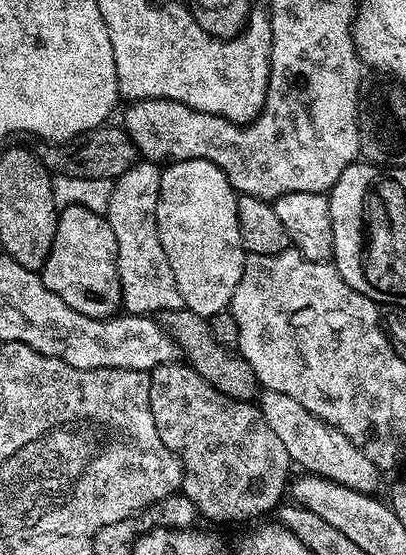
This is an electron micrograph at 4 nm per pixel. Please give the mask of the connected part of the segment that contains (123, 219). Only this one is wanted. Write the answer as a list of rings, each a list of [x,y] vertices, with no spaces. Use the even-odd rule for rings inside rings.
[[[140,159],[130,171],[112,182],[106,216],[118,243],[116,262],[120,276],[120,303],[128,315],[159,315],[168,309],[184,308],[182,295],[178,295],[178,283],[174,283],[174,271],[170,271],[170,259],[166,259],[162,239],[158,239],[156,212],[161,172],[159,164]]]

